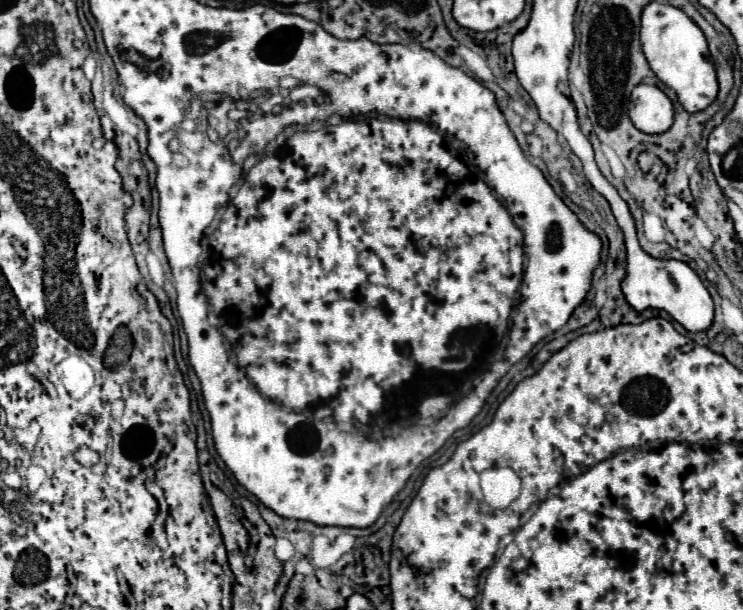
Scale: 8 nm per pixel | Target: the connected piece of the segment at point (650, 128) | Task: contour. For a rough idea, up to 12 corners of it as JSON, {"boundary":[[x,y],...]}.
{"boundary":[[638,84],[630,120],[644,134],[662,134],[674,106],[660,88]]}

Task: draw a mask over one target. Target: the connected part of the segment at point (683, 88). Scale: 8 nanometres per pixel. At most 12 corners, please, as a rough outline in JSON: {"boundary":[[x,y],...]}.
{"boundary":[[664,2],[642,12],[652,72],[686,112],[716,100],[702,30]]}

